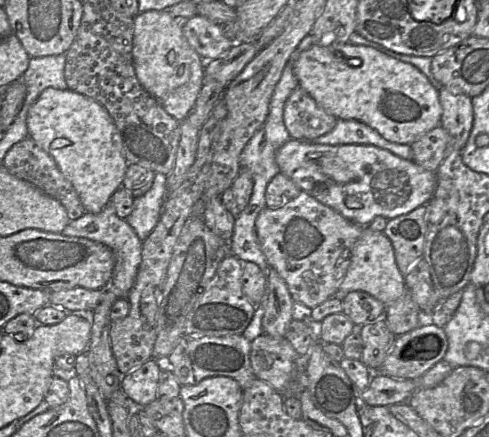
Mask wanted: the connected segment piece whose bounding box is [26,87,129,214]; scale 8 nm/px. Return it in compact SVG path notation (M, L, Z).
M48 87L29 108L26 123L28 136L54 159L62 174L73 185L85 212L99 213L110 202L114 192L122 186L129 165L123 155L114 121L105 107L72 90Z

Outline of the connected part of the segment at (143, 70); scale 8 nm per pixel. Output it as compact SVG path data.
M149 10L134 17L133 62L141 86L176 120L187 119L205 82L206 62L188 43L182 21L167 10Z

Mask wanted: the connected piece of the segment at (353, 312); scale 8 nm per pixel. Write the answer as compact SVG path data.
M351 291L342 297L343 313L355 324L383 318L387 305L365 291Z

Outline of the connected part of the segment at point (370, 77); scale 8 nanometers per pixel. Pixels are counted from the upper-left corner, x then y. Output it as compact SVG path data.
M350 42L331 46L313 44L293 57L298 86L303 88L327 113L342 120L358 120L375 129L390 142L409 144L441 125L442 106L439 91L414 65L390 57L375 48Z

